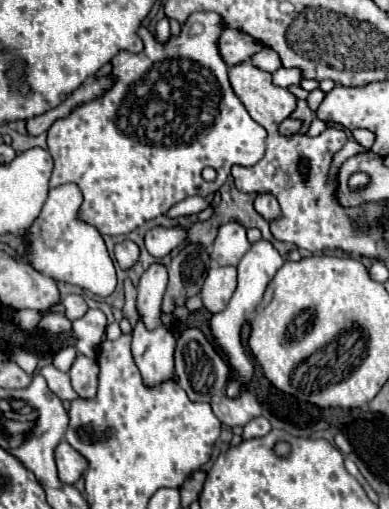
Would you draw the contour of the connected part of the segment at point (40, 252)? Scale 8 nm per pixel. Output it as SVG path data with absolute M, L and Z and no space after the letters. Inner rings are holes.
M75 183L49 189L49 197L39 217L25 231L25 259L33 269L55 281L81 287L99 297L109 297L117 287L115 261L111 259L97 227L79 219L81 203L83 195Z

